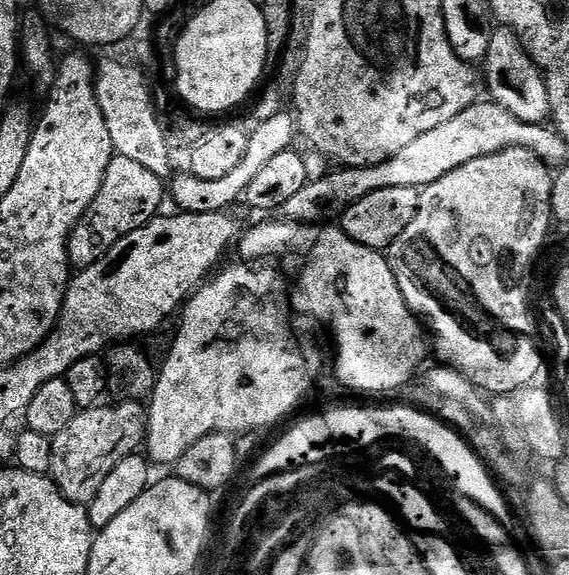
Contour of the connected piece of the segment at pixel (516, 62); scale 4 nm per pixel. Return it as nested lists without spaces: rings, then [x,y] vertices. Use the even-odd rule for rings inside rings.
[[[506,30],[505,39],[509,43],[491,41],[483,60],[483,71],[487,76],[487,87],[493,90],[492,102],[499,104],[507,113],[519,121],[528,123],[545,123],[550,118],[551,108],[545,76],[529,56],[529,52],[520,43],[516,32]],[[485,66],[485,67],[484,67]],[[489,74],[489,75],[488,75]]]

